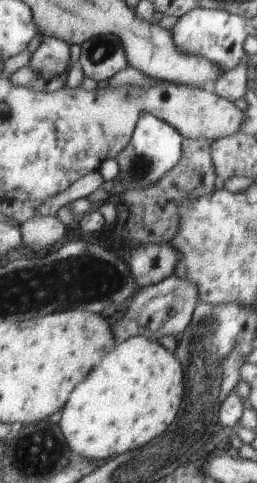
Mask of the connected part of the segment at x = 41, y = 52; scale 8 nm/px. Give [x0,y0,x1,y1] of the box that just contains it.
[28,35,70,82]

